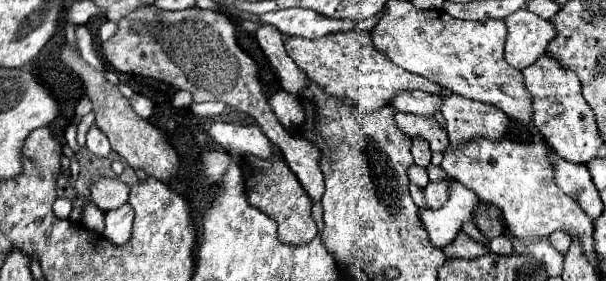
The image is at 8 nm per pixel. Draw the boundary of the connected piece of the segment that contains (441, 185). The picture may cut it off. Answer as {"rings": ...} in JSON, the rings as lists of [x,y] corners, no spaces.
{"rings":[[[448,180],[432,182],[426,186],[424,194],[426,194],[426,202],[430,208],[438,208],[438,206],[442,206],[442,202],[446,202],[446,182]]]}

